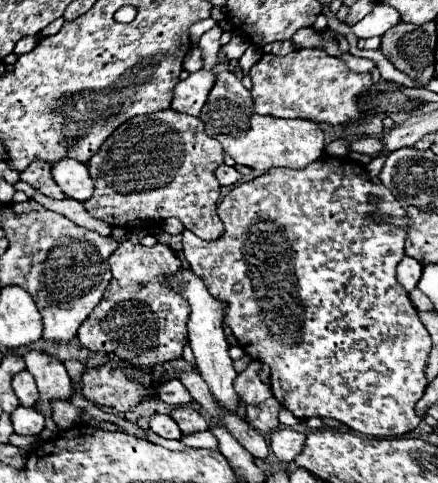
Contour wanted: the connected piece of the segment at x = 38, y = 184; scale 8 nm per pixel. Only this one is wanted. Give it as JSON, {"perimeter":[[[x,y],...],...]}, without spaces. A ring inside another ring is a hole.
{"perimeter":[[[34,160],[26,170],[20,172],[20,180],[28,182],[30,186],[34,186],[36,190],[40,190],[42,194],[46,194],[48,198],[58,198],[64,200],[66,194],[60,190],[60,186],[54,182],[52,178],[52,166],[44,160]]]}

